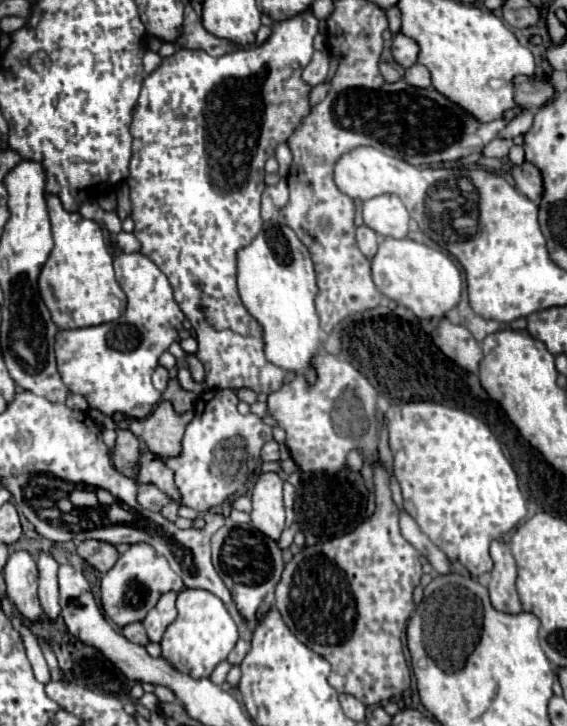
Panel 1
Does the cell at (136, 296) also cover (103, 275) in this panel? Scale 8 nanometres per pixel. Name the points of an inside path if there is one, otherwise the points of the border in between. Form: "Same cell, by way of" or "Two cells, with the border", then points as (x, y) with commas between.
Two cells, with the border (60, 329), (98, 326), (99, 324), (113, 322), (113, 320), (117, 320), (117, 318), (124, 315), (127, 297), (114, 275), (112, 252)

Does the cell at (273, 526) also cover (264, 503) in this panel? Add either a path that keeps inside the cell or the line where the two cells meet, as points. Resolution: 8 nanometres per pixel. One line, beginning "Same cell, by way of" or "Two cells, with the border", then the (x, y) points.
Same cell, by way of (269, 524)

